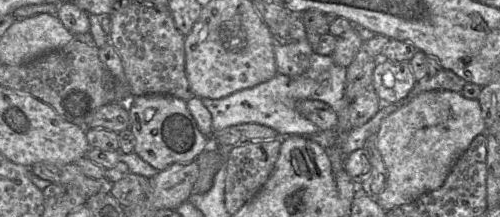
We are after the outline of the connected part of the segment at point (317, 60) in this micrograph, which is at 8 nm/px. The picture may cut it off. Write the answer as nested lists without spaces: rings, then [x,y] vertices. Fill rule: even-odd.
[[[314,53],[311,57],[310,68],[300,76],[291,77],[277,73],[272,79],[266,82],[242,89],[226,97],[220,99],[201,99],[211,113],[213,132],[230,126],[256,123],[274,129],[280,137],[290,135],[310,136],[318,133],[320,129],[297,111],[296,104],[300,100],[306,99],[322,101],[328,104],[336,112],[337,116],[341,117],[342,134],[339,135],[338,148],[344,156],[347,156],[358,149],[363,149],[366,139],[378,133],[381,122],[387,116],[420,93],[428,91],[454,91],[461,93],[467,83],[453,71],[443,69],[433,77],[425,77],[416,82],[412,91],[402,102],[382,104],[374,117],[363,126],[352,129],[349,122],[349,106],[351,101],[345,95],[346,68],[335,64],[329,55]]]

